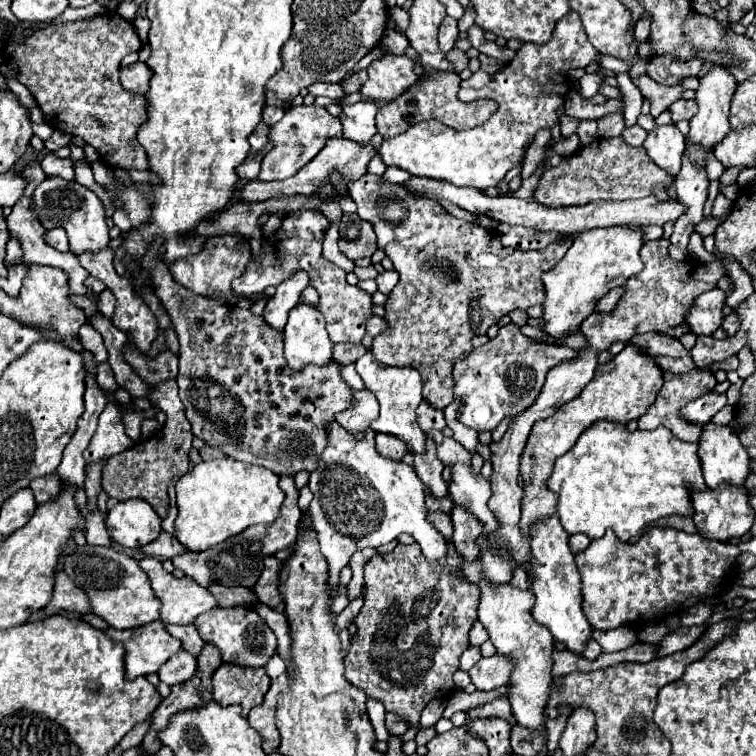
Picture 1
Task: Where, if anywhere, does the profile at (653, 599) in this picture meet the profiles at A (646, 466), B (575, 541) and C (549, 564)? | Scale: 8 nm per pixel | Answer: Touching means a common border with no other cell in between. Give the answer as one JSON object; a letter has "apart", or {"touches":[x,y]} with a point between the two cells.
{"A":{"touches":[614,533]},"B":{"touches":[584,549]},"C":{"touches":[581,593]}}

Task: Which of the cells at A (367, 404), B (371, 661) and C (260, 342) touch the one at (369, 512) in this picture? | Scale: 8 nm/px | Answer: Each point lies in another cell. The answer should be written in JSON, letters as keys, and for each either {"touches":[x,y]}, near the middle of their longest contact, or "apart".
{"A":{"touches":[350,432]},"B":{"touches":[422,553]},"C":{"touches":[324,448]}}

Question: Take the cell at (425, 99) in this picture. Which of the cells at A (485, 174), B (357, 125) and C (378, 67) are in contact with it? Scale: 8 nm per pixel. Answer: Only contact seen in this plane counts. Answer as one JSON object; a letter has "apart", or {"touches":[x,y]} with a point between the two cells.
{"A":{"touches":[449,125]},"B":{"touches":[375,120]},"C":{"touches":[406,90]}}

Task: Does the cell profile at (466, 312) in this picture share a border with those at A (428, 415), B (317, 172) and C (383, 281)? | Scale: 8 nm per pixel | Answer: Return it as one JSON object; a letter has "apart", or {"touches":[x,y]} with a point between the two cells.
{"A":{"touches":[432,404]},"B":{"touches":[356,179]},"C":{"touches":[397,283]}}

